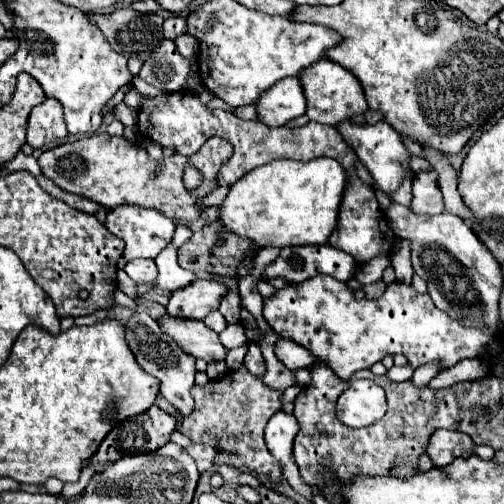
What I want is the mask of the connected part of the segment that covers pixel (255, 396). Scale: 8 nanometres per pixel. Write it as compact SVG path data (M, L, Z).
M241 366L239 370L229 370L229 374L219 380L209 380L205 386L193 386L195 408L189 416L183 418L179 432L193 442L239 456L247 470L265 474L271 478L271 482L281 484L283 468L269 452L263 438L267 420L281 410L281 396L281 390L265 386L263 380L253 376L245 366Z

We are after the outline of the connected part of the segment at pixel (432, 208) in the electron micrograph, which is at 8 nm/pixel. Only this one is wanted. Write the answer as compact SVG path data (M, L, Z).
M423 170L415 174L413 200L409 208L415 214L441 214L445 210L435 170Z

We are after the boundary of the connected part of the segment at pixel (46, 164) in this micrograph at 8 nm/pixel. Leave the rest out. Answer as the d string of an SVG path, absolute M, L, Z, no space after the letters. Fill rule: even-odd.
M93 134L89 138L81 138L71 144L61 144L53 150L43 152L39 158L39 166L41 172L65 192L81 194L87 200L93 200L107 210L123 204L135 204L143 208L155 208L175 222L193 222L201 216L201 208L197 208L195 204L213 188L217 188L215 176L221 164L225 164L227 158L231 158L231 152L233 148L231 144L227 144L227 140L211 138L199 148L199 152L195 152L189 158L181 154L163 158L161 174L153 176L157 162L141 146L119 136ZM187 164L199 168L201 172L203 182L197 186L197 190L187 190L183 184L183 174Z

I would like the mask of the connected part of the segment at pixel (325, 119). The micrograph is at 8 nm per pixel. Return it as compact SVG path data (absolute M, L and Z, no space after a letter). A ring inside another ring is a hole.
M319 60L311 66L307 66L299 74L299 82L303 86L305 100L307 100L307 112L305 114L313 122L335 126L335 124L347 120L347 118L351 118L353 114L367 112L367 108L369 108L359 80L349 70L345 70L343 66L339 66L331 60Z

